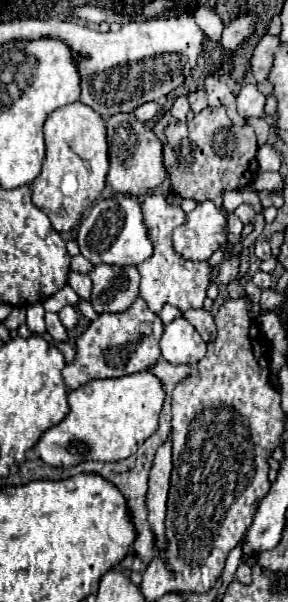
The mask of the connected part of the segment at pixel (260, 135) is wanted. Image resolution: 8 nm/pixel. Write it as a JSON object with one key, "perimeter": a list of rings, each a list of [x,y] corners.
{"perimeter":[[[255,117],[246,118],[246,121],[256,131],[258,146],[266,144],[270,133],[269,125],[264,120]]]}

